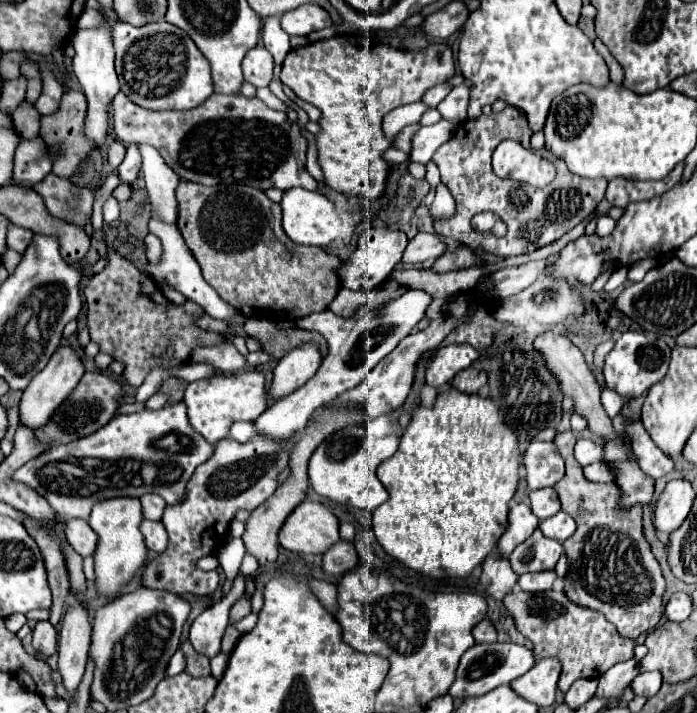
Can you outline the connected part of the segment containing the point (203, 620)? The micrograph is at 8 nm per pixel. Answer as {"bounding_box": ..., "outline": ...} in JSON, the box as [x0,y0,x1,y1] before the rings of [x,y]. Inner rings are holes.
{"bounding_box":[190,577,246,659],"outline":[[[238,577],[234,581],[234,591],[230,593],[230,597],[220,599],[212,607],[208,607],[202,615],[196,617],[196,621],[190,627],[190,643],[196,649],[196,653],[208,659],[220,653],[220,639],[228,625],[228,611],[236,603],[236,599],[244,593],[244,587],[246,579]]]}

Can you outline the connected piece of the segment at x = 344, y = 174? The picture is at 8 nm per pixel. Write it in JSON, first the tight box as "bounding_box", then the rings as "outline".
{"bounding_box":[280,35,454,201],"outline":[[[334,35],[332,39],[292,49],[282,65],[280,79],[286,87],[290,87],[296,93],[296,97],[304,99],[306,103],[312,103],[322,111],[320,117],[322,133],[316,137],[316,147],[326,183],[340,193],[362,195],[374,201],[384,191],[384,181],[390,167],[386,161],[382,161],[382,153],[392,143],[382,133],[380,127],[382,117],[400,105],[420,101],[426,89],[444,83],[452,75],[454,75],[454,59],[452,59],[452,49],[446,45],[428,45],[420,51],[408,51],[408,49],[394,49],[384,43],[364,41],[362,37],[356,35]]]}

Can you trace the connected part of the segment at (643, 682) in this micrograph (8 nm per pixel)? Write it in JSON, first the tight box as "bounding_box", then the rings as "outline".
{"bounding_box":[630,671,662,697],"outline":[[[652,671],[652,673],[640,673],[630,683],[634,695],[640,695],[640,697],[652,697],[652,695],[656,695],[658,689],[660,689],[660,685],[662,685],[662,677],[656,671]]]}

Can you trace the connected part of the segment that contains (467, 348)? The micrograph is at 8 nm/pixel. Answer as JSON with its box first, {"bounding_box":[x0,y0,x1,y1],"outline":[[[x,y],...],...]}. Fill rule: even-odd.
{"bounding_box":[426,345,480,387],"outline":[[[448,345],[440,347],[426,369],[426,383],[432,387],[440,387],[444,383],[450,383],[450,379],[460,371],[468,369],[478,361],[480,353],[472,345]]]}

